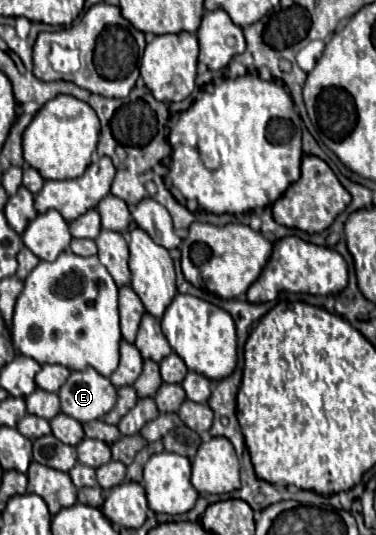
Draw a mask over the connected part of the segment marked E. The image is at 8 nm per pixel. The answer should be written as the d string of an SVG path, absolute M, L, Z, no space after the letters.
M94 368L72 372L58 396L62 412L82 424L102 418L116 404L116 388Z

